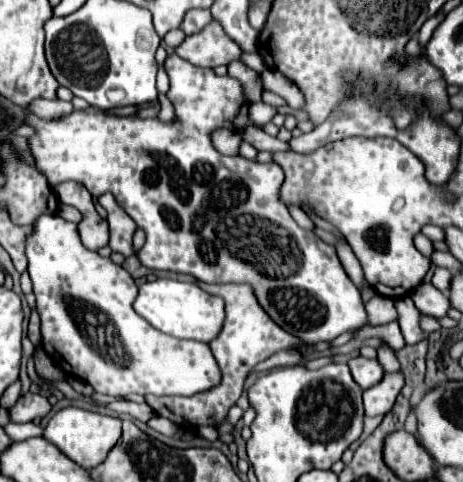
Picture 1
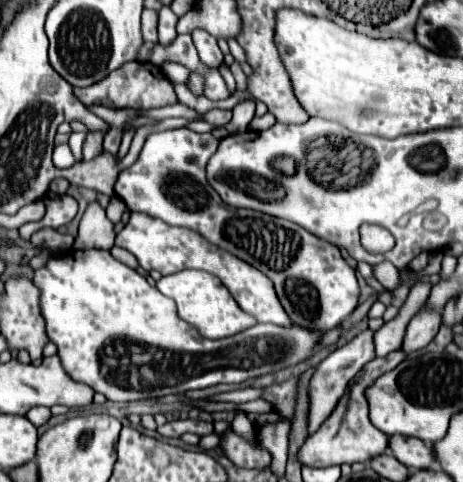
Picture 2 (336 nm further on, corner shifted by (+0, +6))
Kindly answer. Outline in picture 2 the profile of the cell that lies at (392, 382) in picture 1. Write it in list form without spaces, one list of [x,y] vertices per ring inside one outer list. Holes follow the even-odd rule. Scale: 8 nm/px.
[[[422,310],[418,312],[406,326],[406,334],[404,334],[404,342],[402,342],[402,352],[410,354],[416,350],[426,348],[434,336],[438,334],[440,328],[440,312],[434,310]]]

